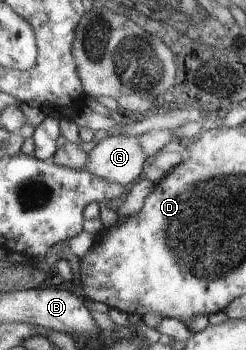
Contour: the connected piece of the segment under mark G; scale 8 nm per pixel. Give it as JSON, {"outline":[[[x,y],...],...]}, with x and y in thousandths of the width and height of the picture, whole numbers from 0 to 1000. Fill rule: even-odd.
{"outline":[[[467,383],[427,391],[358,431],[362,491],[443,520],[520,537],[561,520],[573,491],[610,457],[573,417],[565,386]]]}

